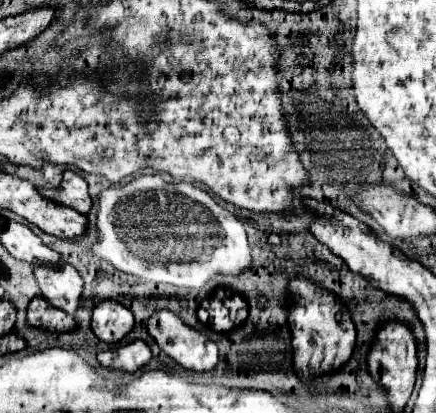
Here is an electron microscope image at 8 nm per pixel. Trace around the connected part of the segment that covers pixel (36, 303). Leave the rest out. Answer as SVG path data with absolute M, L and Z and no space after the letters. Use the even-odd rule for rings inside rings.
M38 295L30 301L28 323L38 329L44 329L44 331L72 331L72 329L76 329L74 317L70 317L62 309L56 309L48 301L44 301L42 295Z

